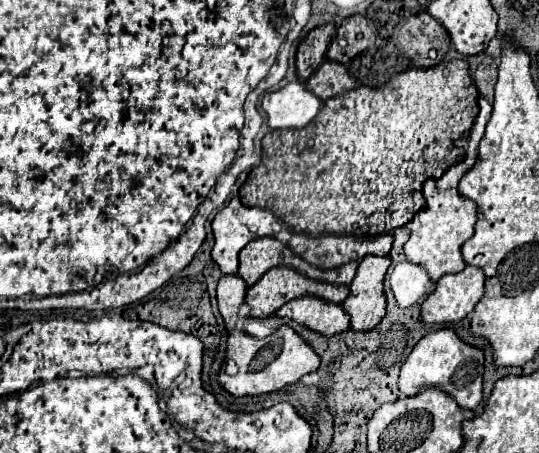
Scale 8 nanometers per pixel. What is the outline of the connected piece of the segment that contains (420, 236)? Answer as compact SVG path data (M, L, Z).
M480 95L480 113L476 117L476 123L472 127L472 135L468 139L466 159L462 163L446 169L442 177L428 179L424 183L422 193L424 193L424 199L426 199L426 209L418 213L420 227L410 233L410 239L404 245L404 253L406 253L408 261L424 265L428 275L432 277L432 281L438 281L446 273L458 273L466 267L464 257L462 257L462 243L468 241L474 235L474 225L476 225L476 219L478 219L478 207L472 205L470 199L464 199L464 197L458 195L458 183L460 183L460 177L468 169L472 169L474 163L478 161L478 145L480 145L480 139L484 137L490 113L492 113L492 105Z

